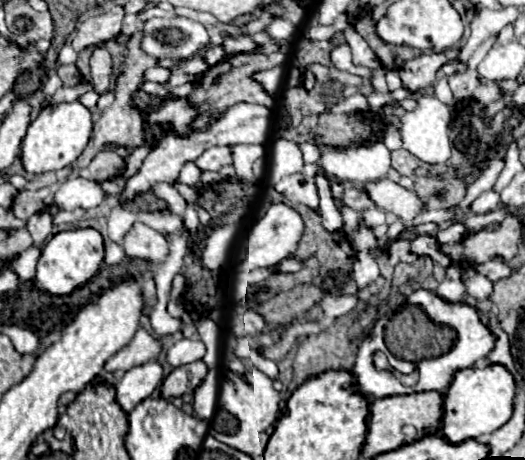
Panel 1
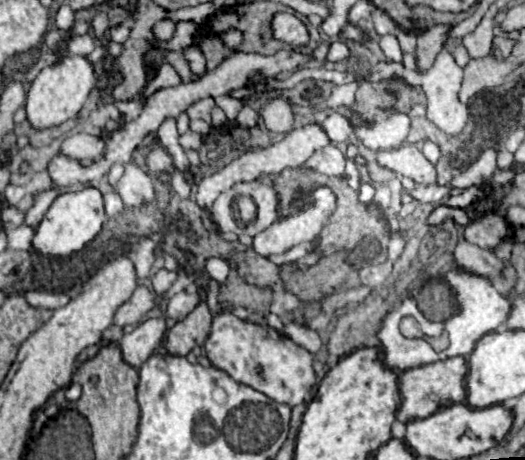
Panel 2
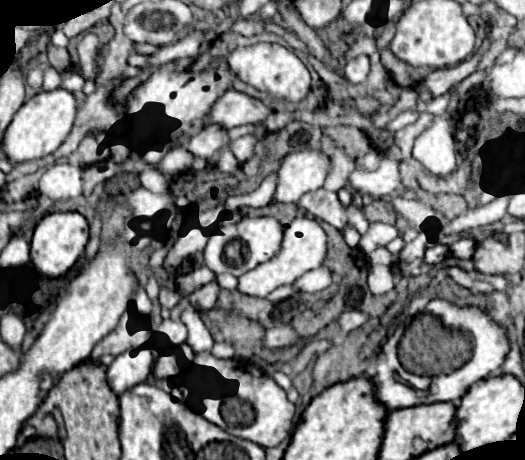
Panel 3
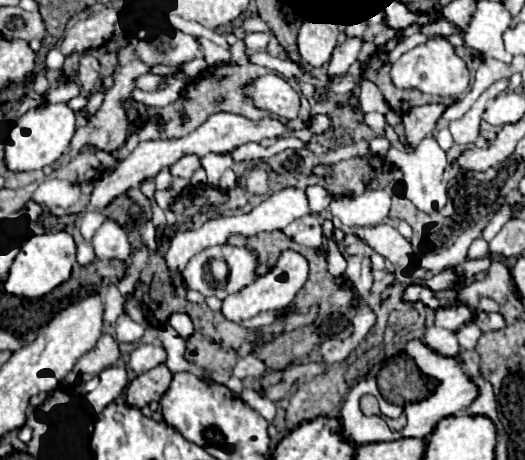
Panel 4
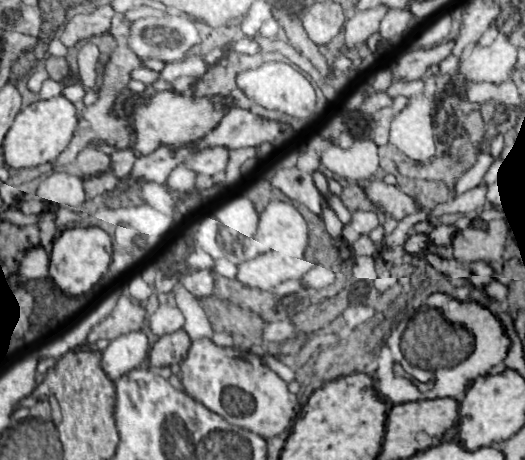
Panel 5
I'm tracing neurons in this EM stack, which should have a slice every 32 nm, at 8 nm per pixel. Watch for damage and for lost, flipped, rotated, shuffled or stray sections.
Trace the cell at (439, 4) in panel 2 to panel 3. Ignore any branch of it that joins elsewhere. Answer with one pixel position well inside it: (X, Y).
(431, 33)

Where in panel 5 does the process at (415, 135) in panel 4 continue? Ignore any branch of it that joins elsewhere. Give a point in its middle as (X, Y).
(412, 67)

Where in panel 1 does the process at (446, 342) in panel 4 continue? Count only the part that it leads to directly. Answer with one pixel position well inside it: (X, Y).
(452, 290)

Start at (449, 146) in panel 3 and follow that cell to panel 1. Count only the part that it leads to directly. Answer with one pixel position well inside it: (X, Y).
(426, 132)

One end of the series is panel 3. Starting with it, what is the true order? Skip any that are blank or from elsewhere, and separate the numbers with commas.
3, 5, 1, 4, 2

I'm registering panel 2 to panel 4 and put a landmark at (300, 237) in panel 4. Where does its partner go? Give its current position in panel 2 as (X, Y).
(326, 167)

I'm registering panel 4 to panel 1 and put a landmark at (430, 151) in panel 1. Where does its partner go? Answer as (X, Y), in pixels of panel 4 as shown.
(426, 197)

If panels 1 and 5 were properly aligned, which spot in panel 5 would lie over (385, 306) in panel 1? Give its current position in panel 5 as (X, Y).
(402, 314)

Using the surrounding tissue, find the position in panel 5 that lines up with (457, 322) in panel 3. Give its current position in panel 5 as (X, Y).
(459, 314)

